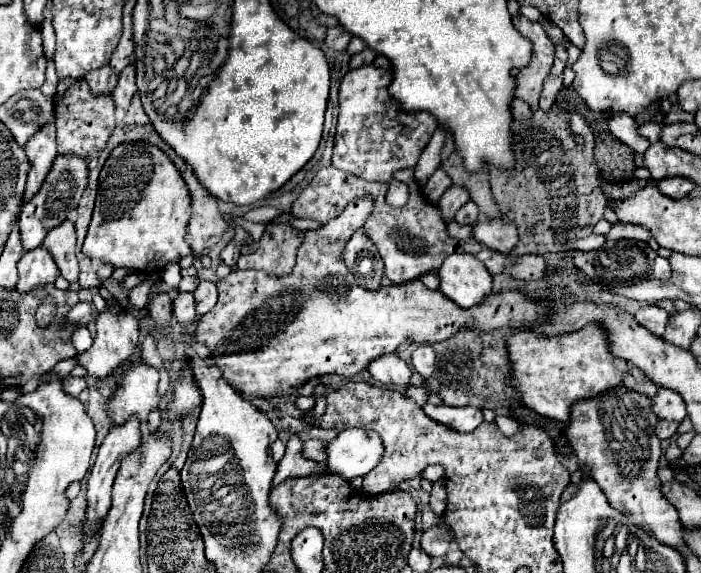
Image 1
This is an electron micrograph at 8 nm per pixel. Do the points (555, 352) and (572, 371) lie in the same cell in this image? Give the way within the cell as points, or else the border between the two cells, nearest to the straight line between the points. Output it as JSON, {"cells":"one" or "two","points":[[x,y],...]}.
{"cells":"one","points":[[564,362]]}

